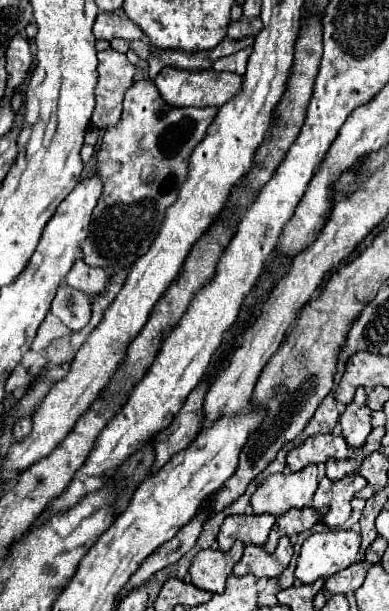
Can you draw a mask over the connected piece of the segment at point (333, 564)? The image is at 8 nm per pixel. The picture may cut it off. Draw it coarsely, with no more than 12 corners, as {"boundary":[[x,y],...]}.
{"boundary":[[355,531],[313,533],[295,577],[327,579],[357,561]]}

